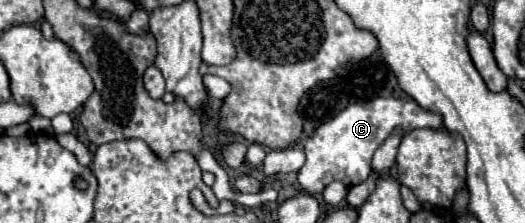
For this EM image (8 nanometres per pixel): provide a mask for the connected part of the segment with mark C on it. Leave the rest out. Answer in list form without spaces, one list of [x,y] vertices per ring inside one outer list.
[[[375,97],[352,102],[341,113],[319,125],[315,133],[305,141],[307,161],[297,171],[299,187],[311,195],[319,195],[329,181],[341,181],[347,187],[363,183],[369,175],[375,149],[389,137],[395,127],[403,127],[405,131],[421,127],[441,129],[443,117],[419,107],[417,101],[409,97]]]

